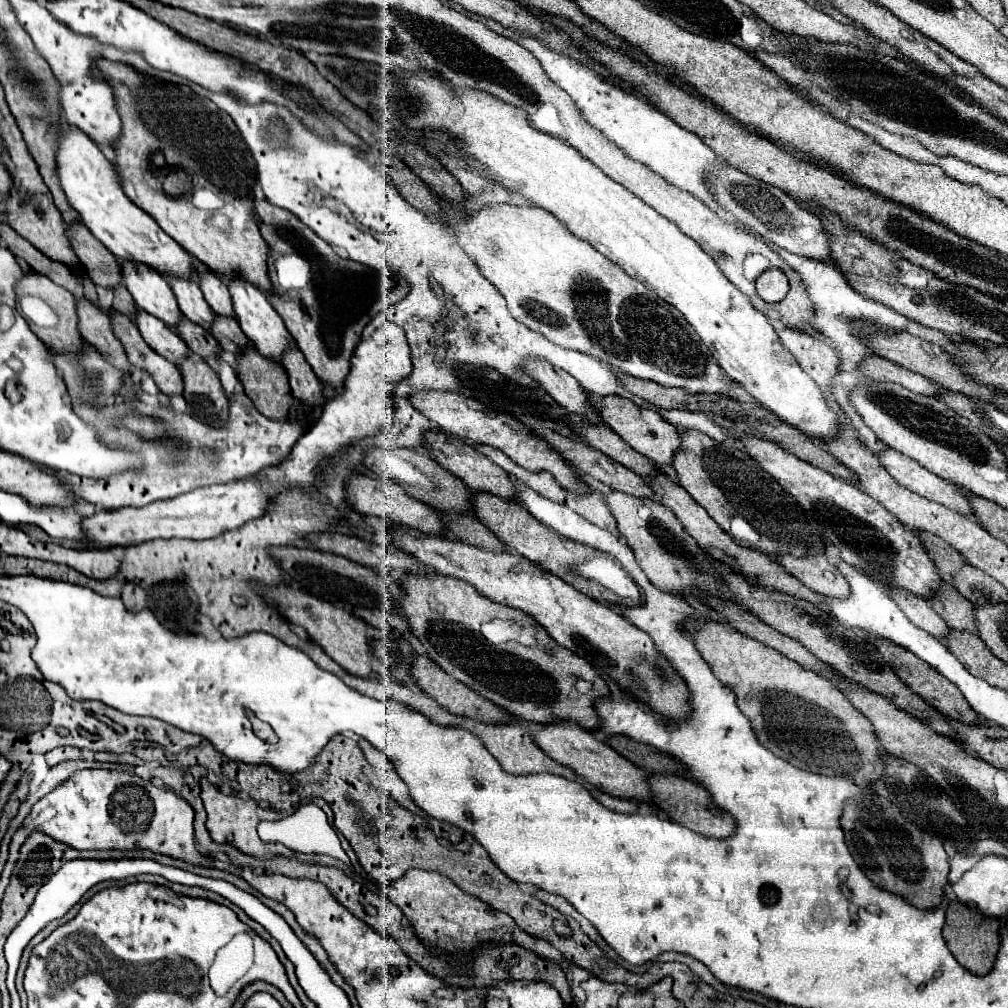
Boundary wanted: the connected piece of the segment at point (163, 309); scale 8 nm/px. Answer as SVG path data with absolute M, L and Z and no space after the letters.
M123 262L123 280L139 310L157 316L163 320L163 324L169 324L171 330L179 326L183 314L177 306L173 290L163 276L143 264Z

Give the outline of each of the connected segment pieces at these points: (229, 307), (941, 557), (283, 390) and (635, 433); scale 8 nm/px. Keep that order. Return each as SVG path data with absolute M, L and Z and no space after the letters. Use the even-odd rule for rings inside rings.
M199 272L197 274L197 284L207 300L207 304L219 314L219 316L231 316L235 318L235 310L233 310L233 300L227 288L227 280L223 280L223 276L215 274L215 272Z
M917 532L917 536L921 538L921 542L925 544L927 552L929 552L929 558L935 560L935 566L939 568L939 574L951 582L951 576L955 572L959 572L959 568L965 564L963 556L959 552L955 552L955 548L951 548L945 540L933 536L933 534L927 534L927 532Z
M249 346L245 350L243 356L237 358L237 364L239 364L239 380L243 384L243 390L245 394L251 398L251 402L255 404L255 408L271 418L271 420L285 420L291 412L291 406L293 406L293 396L291 396L291 388L289 388L289 380L287 380L287 374L283 370L283 366L263 358L253 346Z
M607 396L603 398L601 416L603 416L603 422L609 424L609 428L617 432L633 450L639 450L639 454L651 458L659 468L671 466L673 456L681 450L679 430L669 420L665 420L655 408L649 410L649 408L641 408L633 404L631 400L625 400L619 396Z

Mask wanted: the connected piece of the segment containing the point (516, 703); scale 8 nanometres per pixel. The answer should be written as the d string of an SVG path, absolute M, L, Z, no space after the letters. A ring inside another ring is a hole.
M407 574L403 588L407 590L407 596L403 598L401 608L407 614L413 634L421 640L427 656L447 674L523 720L535 724L577 722L585 730L597 730L601 726L595 712L595 700L609 696L609 686L587 660L561 648L553 638L547 638L543 628L535 634L535 646L523 646L519 642L491 646L481 634L481 624L485 620L531 620L531 616L517 608L497 604L479 594L471 584L443 574ZM545 648L553 650L553 656L547 656ZM577 678L591 682L593 690L581 694L575 688Z

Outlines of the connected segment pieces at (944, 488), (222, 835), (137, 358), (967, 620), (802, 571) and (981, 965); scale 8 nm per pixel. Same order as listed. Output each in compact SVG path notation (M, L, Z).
M887 448L883 452L877 454L881 464L887 468L887 472L905 488L917 492L919 496L925 496L933 502L939 502L943 506L947 506L949 510L963 514L963 516L971 516L973 508L969 504L969 496L963 488L931 474L927 468L923 468L921 464L917 464L915 460L903 456L901 452Z
M207 778L201 780L201 800L207 810L207 830L217 844L233 844L243 854L255 856L259 860L269 860L275 856L275 844L263 844L257 836L257 824L263 820L277 820L275 810L263 810L257 806L251 798L239 798L235 794L221 794L213 784L207 782Z
M131 328L127 338L127 358L133 366L145 370L157 384L157 388L167 396L183 394L183 378L179 376L179 368L151 350L141 338L137 328Z
M943 584L943 588L929 600L933 610L947 622L951 630L959 632L973 632L975 628L975 616L973 616L973 604L965 600L951 584Z
M779 556L777 562L797 580L803 580L803 584L807 584L811 590L823 596L831 598L849 596L847 580L843 580L843 574L833 564L829 564L825 556L811 556L811 558Z
M953 900L947 908L947 920L943 928L943 938L955 960L975 976L985 976L993 970L997 950L999 950L999 920L989 918L977 910L967 908L965 904Z

